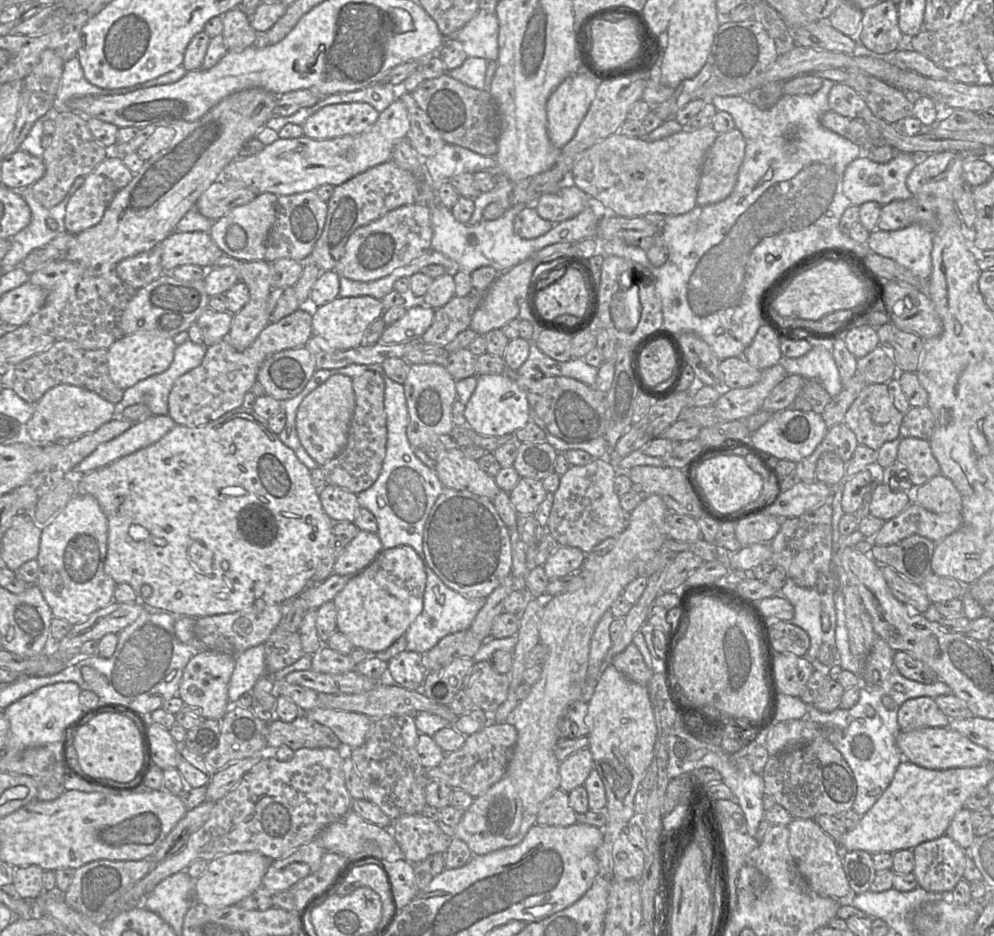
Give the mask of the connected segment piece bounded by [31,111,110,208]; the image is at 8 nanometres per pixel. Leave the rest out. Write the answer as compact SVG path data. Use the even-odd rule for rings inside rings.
M73 111L54 115L55 131L50 145L42 156L45 164L44 176L31 188L35 199L45 208L59 204L69 192L76 178L90 174L107 156L109 148L100 144L92 135L87 118Z

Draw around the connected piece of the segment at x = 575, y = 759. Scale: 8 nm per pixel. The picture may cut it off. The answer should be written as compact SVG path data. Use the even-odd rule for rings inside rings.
M588 747L571 754L559 764L560 789L569 793L583 786L592 769L594 761Z

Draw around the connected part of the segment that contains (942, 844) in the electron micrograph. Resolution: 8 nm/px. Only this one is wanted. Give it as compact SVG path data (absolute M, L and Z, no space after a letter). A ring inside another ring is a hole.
M949 836L925 841L912 851L915 860L912 873L918 886L926 891L950 894L963 879L967 851Z

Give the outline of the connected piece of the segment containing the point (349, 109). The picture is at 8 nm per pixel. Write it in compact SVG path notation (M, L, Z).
M349 102L322 107L302 124L303 136L316 139L334 139L356 135L370 128L379 112L365 102Z

